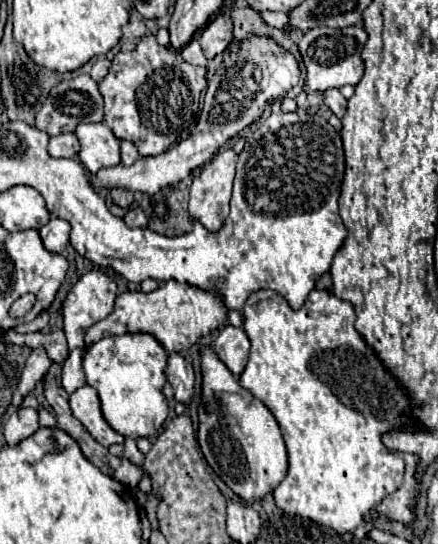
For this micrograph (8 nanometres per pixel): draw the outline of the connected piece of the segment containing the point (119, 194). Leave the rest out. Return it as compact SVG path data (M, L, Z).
M113 189L109 195L111 195L113 203L123 207L123 209L129 209L133 205L133 193L127 189Z

